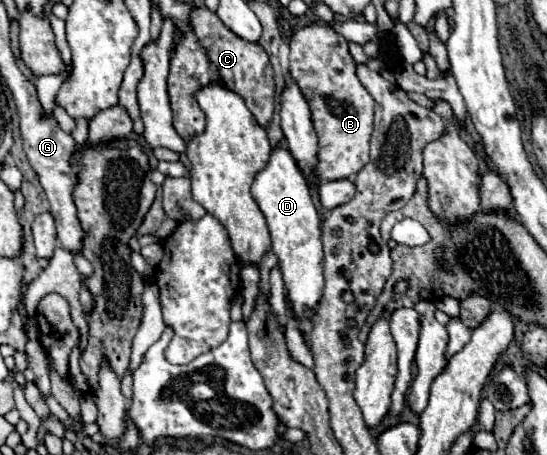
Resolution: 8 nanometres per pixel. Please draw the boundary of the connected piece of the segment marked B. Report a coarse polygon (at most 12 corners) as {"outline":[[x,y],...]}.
{"outline":[[329,24],[291,38],[311,108],[317,176],[369,162],[375,104]]}

